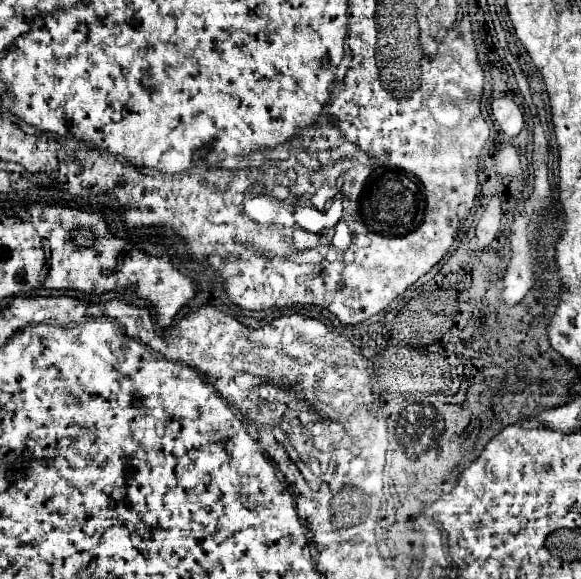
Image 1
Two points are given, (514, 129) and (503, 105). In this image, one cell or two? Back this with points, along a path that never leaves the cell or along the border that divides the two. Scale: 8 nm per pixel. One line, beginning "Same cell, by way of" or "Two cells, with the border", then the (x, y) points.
Same cell, by way of (513, 117)

